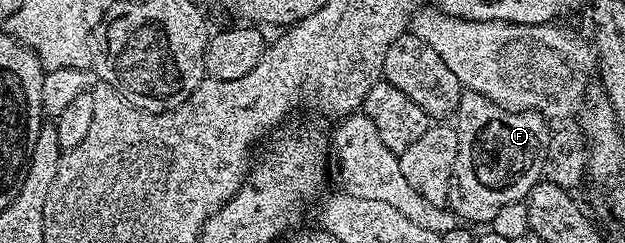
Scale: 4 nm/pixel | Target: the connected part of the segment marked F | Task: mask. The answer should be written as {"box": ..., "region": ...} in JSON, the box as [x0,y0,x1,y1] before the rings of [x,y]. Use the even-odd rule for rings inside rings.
{"box":[447,90,549,224],"region":[[[465,90],[456,107],[454,126],[458,137],[458,157],[454,157],[447,206],[461,220],[469,219],[464,220],[469,224],[491,224],[492,219],[498,217],[498,209],[502,205],[527,200],[530,189],[534,189],[534,185],[540,182],[548,148],[549,120],[537,111],[511,111],[490,101],[482,93]]]}

